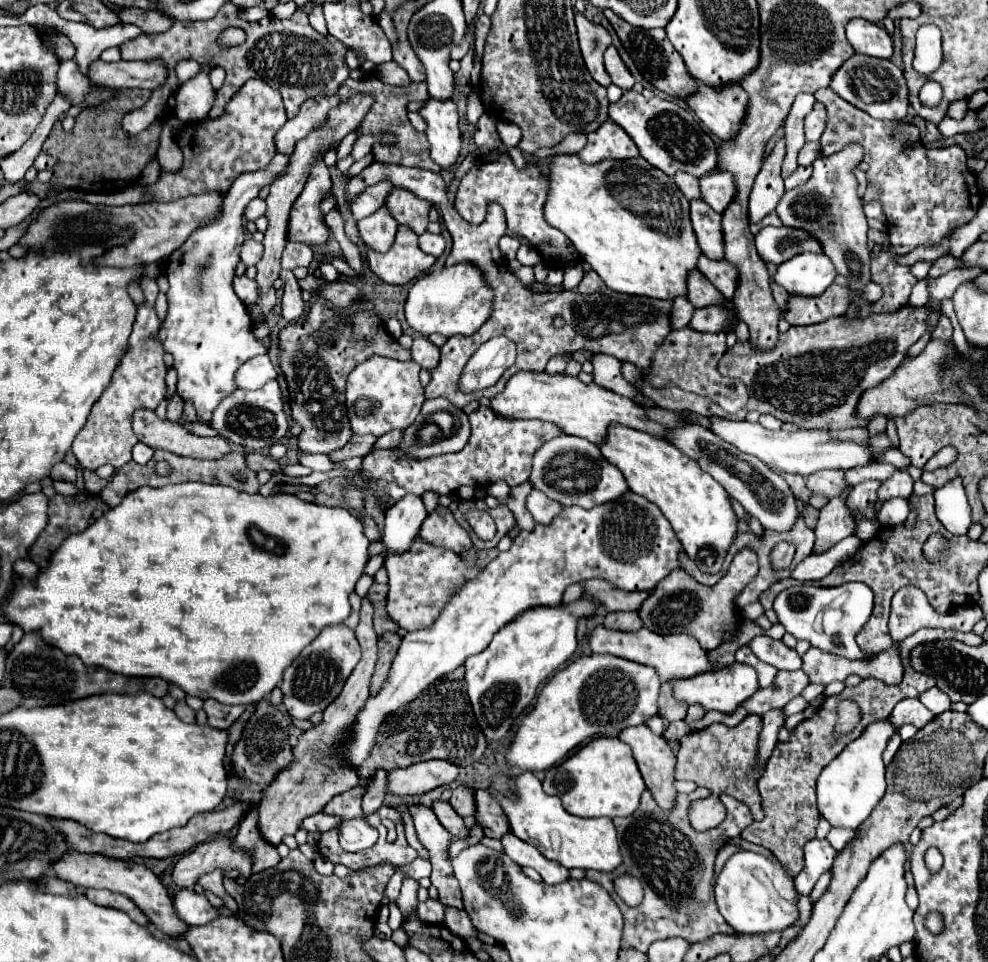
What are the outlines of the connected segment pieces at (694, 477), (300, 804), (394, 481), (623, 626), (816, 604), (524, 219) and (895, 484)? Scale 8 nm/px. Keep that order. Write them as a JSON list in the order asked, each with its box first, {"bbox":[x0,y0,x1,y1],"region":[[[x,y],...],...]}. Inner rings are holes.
[{"bbox":[599,426,737,574],"region":[[[611,426],[609,438],[605,438],[605,446],[599,446],[599,450],[605,456],[605,460],[609,460],[613,466],[617,466],[623,472],[633,492],[637,492],[639,496],[645,496],[647,500],[659,506],[659,510],[663,512],[663,516],[669,520],[671,528],[675,530],[679,542],[683,544],[683,550],[697,564],[697,568],[701,572],[711,572],[711,574],[719,572],[723,558],[727,554],[727,548],[733,542],[733,536],[737,532],[737,518],[723,486],[711,474],[703,474],[697,462],[681,454],[681,450],[677,450],[673,444],[661,438],[653,438],[651,434],[641,434],[641,430],[629,430],[627,426]]]},{"bbox":[259,596,377,846],"region":[[[367,596],[363,598],[361,620],[359,620],[359,626],[355,628],[355,636],[361,644],[363,654],[361,654],[359,664],[347,678],[343,692],[339,694],[335,702],[327,706],[327,710],[323,712],[323,722],[299,736],[299,742],[293,748],[293,762],[279,772],[279,776],[269,784],[269,788],[265,790],[259,802],[259,830],[263,838],[275,846],[281,842],[285,834],[295,834],[303,818],[321,812],[323,806],[333,796],[347,792],[349,788],[357,784],[367,786],[367,780],[361,780],[353,768],[329,766],[329,764],[339,764],[335,758],[335,742],[343,738],[345,730],[355,720],[357,710],[363,706],[365,698],[369,696],[369,680],[371,680],[371,674],[377,662],[377,634],[373,628],[373,604],[369,604]]]},{"bbox":[363,406,561,506],"region":[[[481,406],[473,414],[469,414],[471,436],[465,448],[457,454],[443,454],[433,456],[427,460],[407,458],[393,450],[373,450],[363,460],[363,470],[369,478],[375,480],[375,490],[389,494],[389,506],[393,506],[405,494],[421,496],[427,490],[449,494],[455,492],[459,486],[471,488],[489,488],[497,480],[505,480],[511,488],[523,484],[531,476],[531,462],[533,454],[551,438],[561,436],[561,428],[553,426],[551,422],[537,422],[537,420],[509,420],[497,416],[491,408]]]},{"bbox":[603,612,643,632],"region":[[[611,612],[605,616],[603,624],[607,628],[615,628],[615,630],[627,630],[627,632],[633,632],[633,630],[639,630],[643,628],[643,622],[641,622],[641,616],[639,612]]]},{"bbox":[773,582,873,660],"region":[[[845,582],[841,586],[831,586],[831,588],[809,586],[809,584],[791,586],[775,598],[773,608],[777,612],[779,622],[797,640],[807,640],[811,646],[823,652],[837,654],[849,660],[863,658],[863,652],[859,650],[855,638],[869,620],[873,610],[873,592],[867,584]]]},{"bbox":[455,154,579,268],"region":[[[499,154],[493,158],[487,158],[483,162],[477,162],[469,174],[461,180],[459,190],[455,194],[455,210],[459,210],[459,214],[471,222],[471,224],[481,224],[485,220],[487,214],[487,206],[491,202],[497,202],[507,216],[507,226],[513,234],[519,234],[523,238],[527,238],[529,242],[533,242],[533,246],[539,246],[541,256],[543,258],[567,258],[567,260],[547,260],[549,266],[557,266],[563,268],[569,262],[577,260],[579,254],[573,248],[573,244],[567,240],[567,236],[559,230],[555,230],[553,226],[549,226],[543,218],[543,204],[545,204],[545,196],[547,196],[547,178],[541,178],[537,168],[523,168],[517,170],[513,166],[513,160],[509,154]]]},{"bbox":[875,470,913,509],"region":[[[897,470],[889,480],[885,480],[881,484],[881,488],[878,489],[878,498],[875,503],[876,509],[881,509],[881,506],[895,498],[895,496],[901,496],[901,498],[909,498],[913,492],[913,478],[907,474],[907,470]]]}]

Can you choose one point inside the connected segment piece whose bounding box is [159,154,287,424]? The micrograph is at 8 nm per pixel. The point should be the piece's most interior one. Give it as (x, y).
(207, 328)

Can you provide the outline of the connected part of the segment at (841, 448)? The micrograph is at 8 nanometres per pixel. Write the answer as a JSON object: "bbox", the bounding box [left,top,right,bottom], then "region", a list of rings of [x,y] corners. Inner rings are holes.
{"bbox":[709,416,891,474],"region":[[[709,416],[709,430],[713,434],[717,434],[719,438],[723,438],[725,442],[729,442],[731,446],[735,446],[737,450],[757,456],[761,458],[765,464],[775,466],[783,472],[791,472],[791,474],[813,474],[817,470],[825,470],[825,468],[857,468],[863,464],[873,462],[873,452],[883,452],[887,448],[891,448],[891,442],[887,440],[885,434],[869,438],[869,446],[861,446],[855,442],[841,442],[831,438],[825,430],[799,430],[799,432],[783,432],[783,430],[765,430],[761,424],[751,424],[747,420],[743,422],[735,422],[735,420],[727,420],[721,416]]]}

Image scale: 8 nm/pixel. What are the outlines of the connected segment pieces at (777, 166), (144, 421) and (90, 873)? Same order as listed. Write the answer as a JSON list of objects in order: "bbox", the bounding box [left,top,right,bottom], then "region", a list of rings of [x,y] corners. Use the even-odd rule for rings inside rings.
[{"bbox":[749,140,785,222],"region":[[[777,140],[773,152],[765,158],[761,172],[755,178],[751,198],[749,198],[749,222],[761,222],[769,212],[777,208],[781,194],[785,194],[783,178],[781,178],[781,164],[785,156],[785,140]]]},{"bbox":[133,410,231,460],"region":[[[137,410],[133,414],[133,432],[139,438],[139,442],[143,442],[155,450],[157,448],[169,450],[177,456],[189,456],[189,458],[197,458],[197,460],[219,460],[231,452],[231,444],[225,438],[221,438],[221,436],[213,436],[213,438],[195,436],[195,434],[187,432],[179,422],[161,420],[153,410]]]},{"bbox":[51,852,187,938],"region":[[[73,852],[73,854],[65,854],[65,858],[61,858],[61,862],[53,862],[51,866],[53,874],[57,874],[57,878],[65,878],[67,882],[81,886],[81,888],[105,888],[105,890],[113,890],[113,892],[121,892],[127,898],[131,898],[137,908],[167,936],[167,938],[177,938],[183,936],[187,930],[187,924],[181,922],[173,910],[173,902],[169,892],[165,890],[165,886],[159,882],[159,878],[145,868],[143,864],[131,862],[131,860],[121,860],[121,858],[109,858],[103,854],[81,854],[81,852]]]}]

